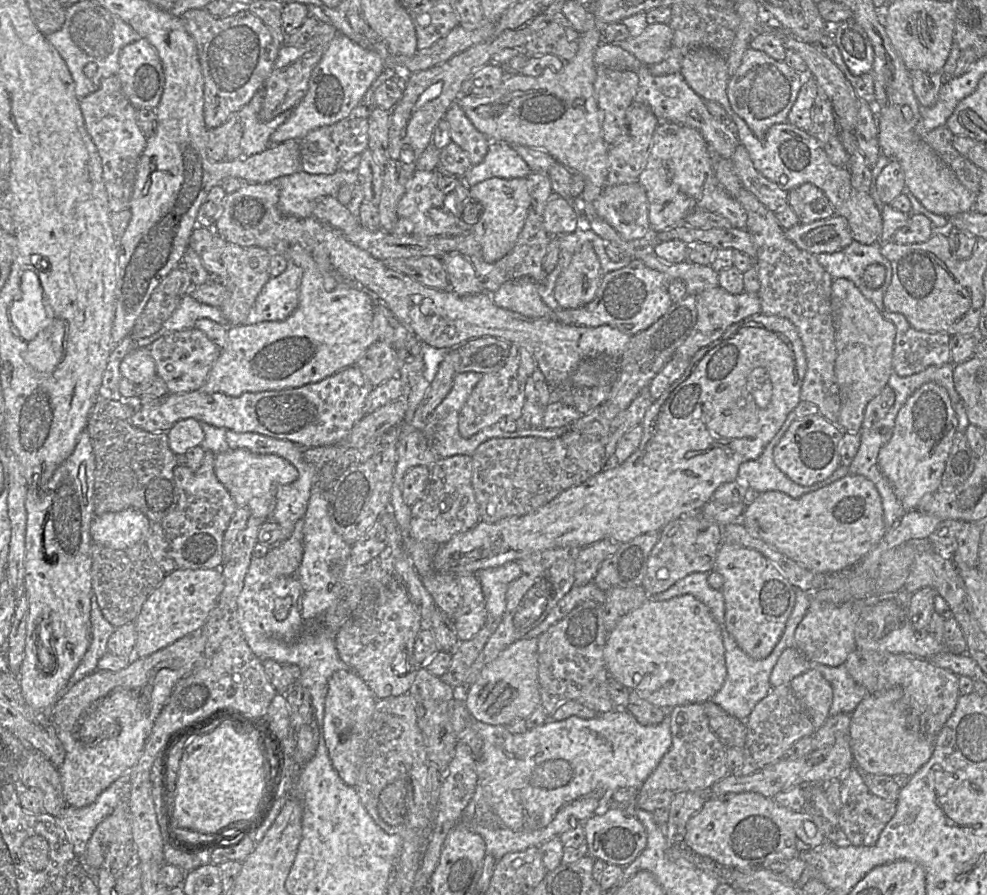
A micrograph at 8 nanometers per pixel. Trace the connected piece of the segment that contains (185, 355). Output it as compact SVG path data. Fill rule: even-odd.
M196 328L176 331L160 337L149 346L155 362L156 375L165 382L171 394L198 391L219 358L221 350Z

